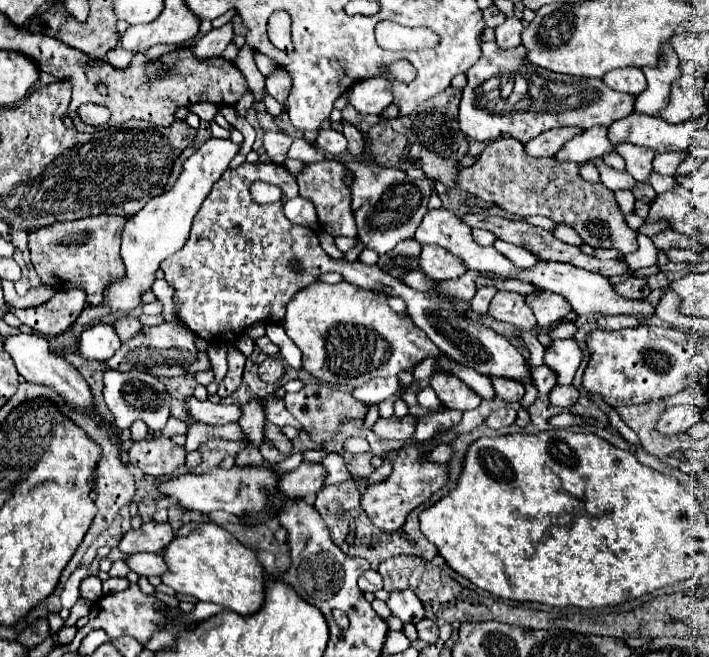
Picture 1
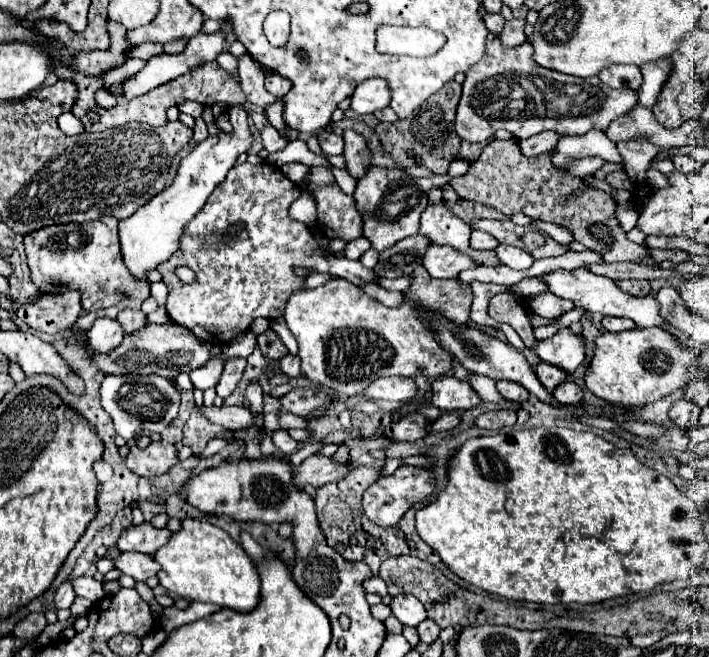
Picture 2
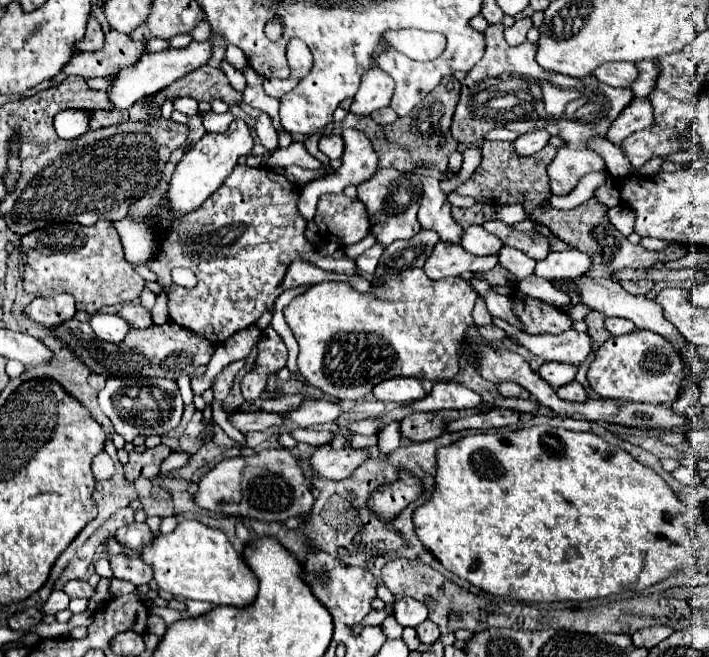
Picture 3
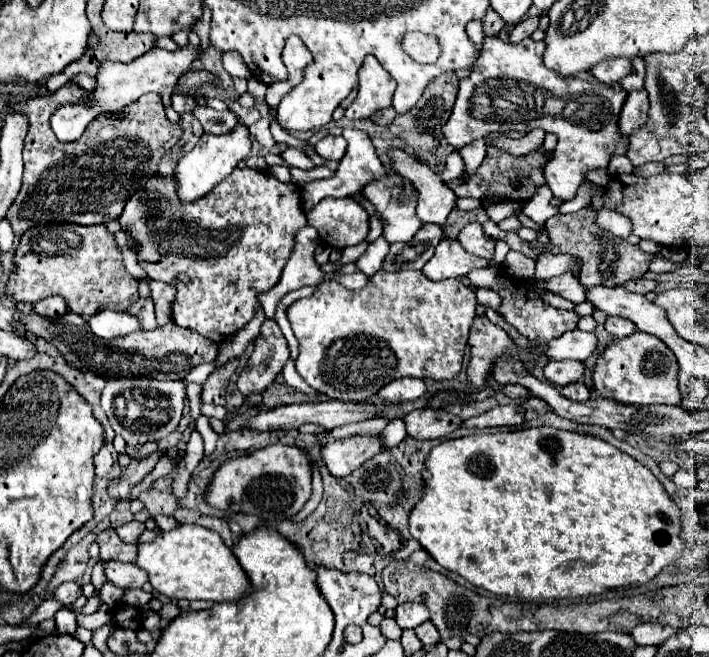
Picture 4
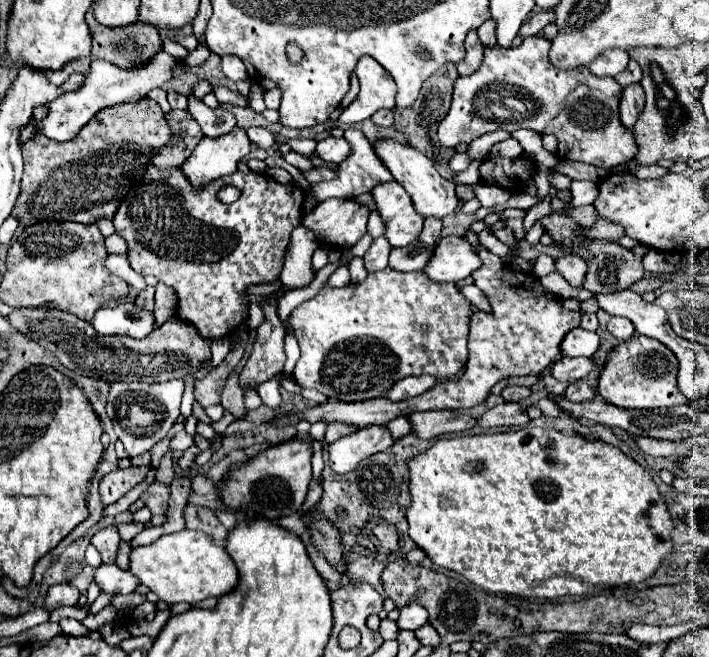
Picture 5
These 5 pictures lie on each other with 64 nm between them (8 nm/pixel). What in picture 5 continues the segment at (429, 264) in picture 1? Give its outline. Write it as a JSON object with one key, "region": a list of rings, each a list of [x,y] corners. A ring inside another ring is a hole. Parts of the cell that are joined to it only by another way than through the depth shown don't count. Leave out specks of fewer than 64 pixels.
{"region":[[[446,236],[438,242],[434,250],[434,258],[426,266],[426,274],[434,282],[458,284],[480,266],[482,262],[478,252],[464,238]]]}

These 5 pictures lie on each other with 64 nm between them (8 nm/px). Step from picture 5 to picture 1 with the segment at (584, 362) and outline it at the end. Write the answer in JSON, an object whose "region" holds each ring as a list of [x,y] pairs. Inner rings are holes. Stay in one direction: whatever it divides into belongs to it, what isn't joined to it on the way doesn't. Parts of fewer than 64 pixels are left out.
{"region":[[[546,364],[536,366],[530,372],[532,372],[532,378],[534,378],[534,384],[538,388],[540,398],[546,398],[548,392],[556,386],[556,372],[552,372],[552,368],[548,368]]]}

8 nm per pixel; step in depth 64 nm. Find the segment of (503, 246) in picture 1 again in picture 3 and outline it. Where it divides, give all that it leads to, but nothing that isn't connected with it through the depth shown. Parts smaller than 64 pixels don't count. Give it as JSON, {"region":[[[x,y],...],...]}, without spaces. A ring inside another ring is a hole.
{"region":[[[504,246],[504,248],[498,252],[498,256],[500,256],[500,264],[502,264],[510,274],[514,274],[518,282],[534,274],[536,260],[528,258],[524,252],[520,252],[520,250],[516,250],[516,248],[510,248],[510,246]]]}

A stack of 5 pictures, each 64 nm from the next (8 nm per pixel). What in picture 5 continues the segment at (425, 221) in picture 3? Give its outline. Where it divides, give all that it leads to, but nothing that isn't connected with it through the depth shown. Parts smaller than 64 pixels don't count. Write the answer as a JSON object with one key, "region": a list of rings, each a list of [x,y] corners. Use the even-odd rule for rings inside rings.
{"region":[[[378,138],[374,142],[374,150],[378,154],[378,158],[384,162],[384,166],[390,170],[390,174],[394,176],[396,182],[400,182],[404,186],[404,190],[410,194],[412,202],[414,202],[414,208],[426,218],[426,216],[436,216],[436,218],[444,218],[446,214],[454,212],[456,210],[456,204],[458,204],[458,198],[456,198],[456,192],[454,192],[454,182],[450,180],[444,180],[434,162],[424,156],[422,152],[414,150],[412,146],[402,146],[398,140],[394,138]]]}

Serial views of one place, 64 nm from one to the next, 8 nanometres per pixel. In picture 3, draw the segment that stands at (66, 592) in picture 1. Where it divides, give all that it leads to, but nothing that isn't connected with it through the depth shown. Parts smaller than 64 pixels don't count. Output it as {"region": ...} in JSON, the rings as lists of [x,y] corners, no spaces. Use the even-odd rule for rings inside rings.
{"region":[[[62,590],[52,592],[52,594],[50,594],[50,598],[48,598],[48,602],[46,602],[46,604],[44,604],[44,608],[42,608],[42,616],[56,614],[56,612],[60,612],[60,610],[68,608],[68,602],[70,602],[70,598],[68,598]]]}

